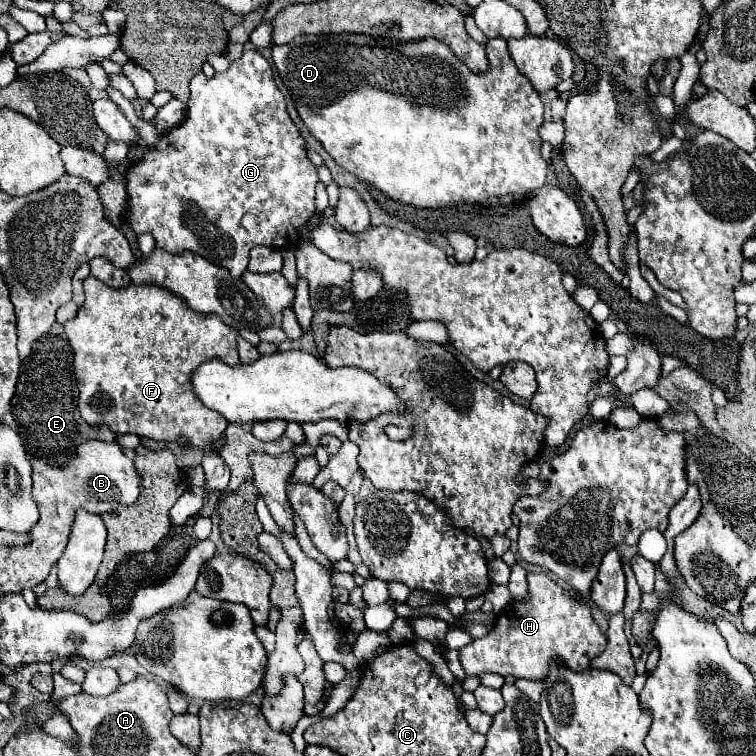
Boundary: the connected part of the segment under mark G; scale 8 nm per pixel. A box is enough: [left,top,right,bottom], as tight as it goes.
[126,49,318,279]

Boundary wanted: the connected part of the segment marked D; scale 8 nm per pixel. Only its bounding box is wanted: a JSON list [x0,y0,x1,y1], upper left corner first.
[272,33,546,209]

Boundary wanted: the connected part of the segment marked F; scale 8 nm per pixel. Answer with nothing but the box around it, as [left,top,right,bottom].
[64,277,238,451]

